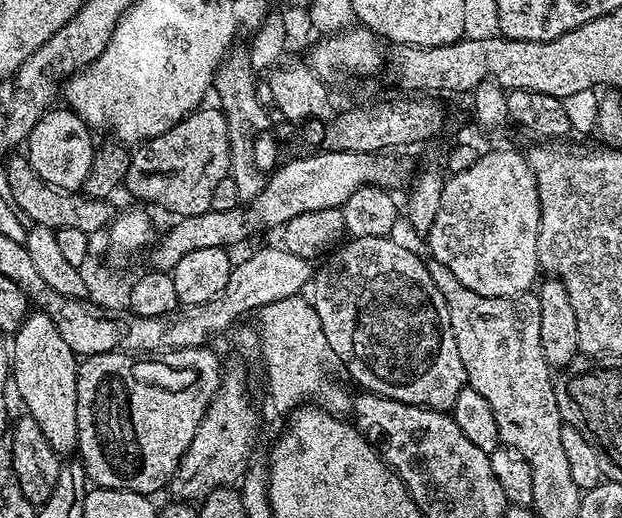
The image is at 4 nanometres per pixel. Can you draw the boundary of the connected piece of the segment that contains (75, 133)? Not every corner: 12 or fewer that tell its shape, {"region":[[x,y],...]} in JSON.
{"region":[[66,107],[25,142],[35,174],[79,191],[97,161],[92,130]]}

